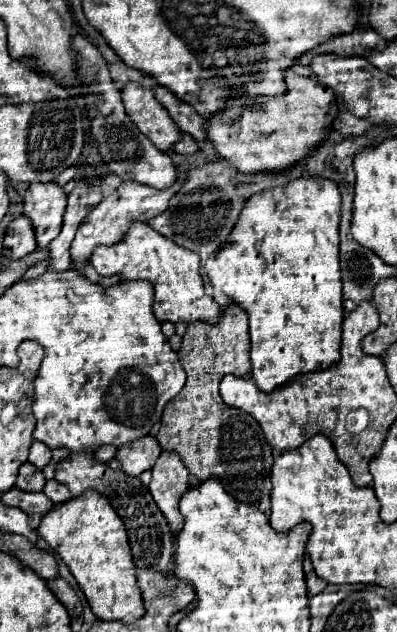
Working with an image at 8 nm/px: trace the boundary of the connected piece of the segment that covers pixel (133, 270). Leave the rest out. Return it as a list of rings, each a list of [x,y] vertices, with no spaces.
[[[131,222],[127,236],[119,244],[99,246],[89,260],[101,276],[121,274],[123,280],[149,280],[155,288],[153,314],[159,322],[215,322],[219,318],[219,304],[205,294],[199,256],[187,248],[179,248],[175,242],[167,240],[163,234],[155,232],[147,222]]]

